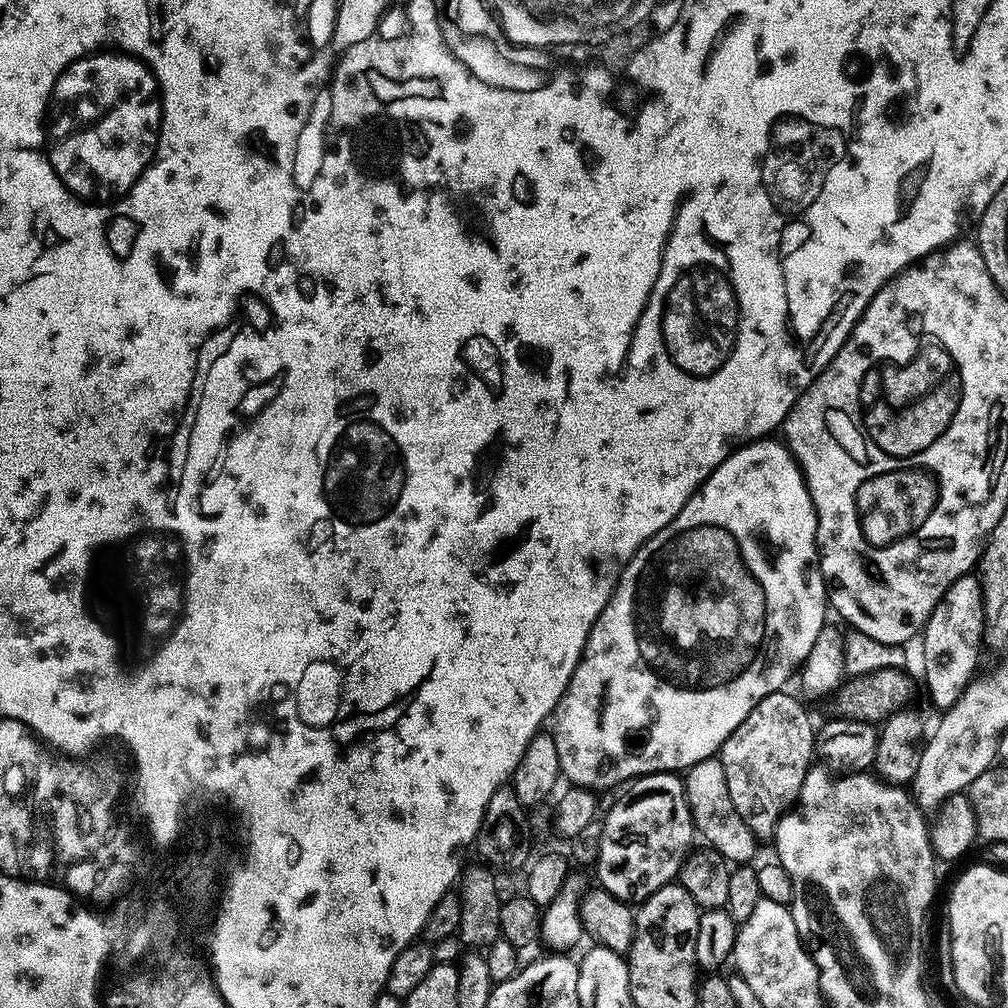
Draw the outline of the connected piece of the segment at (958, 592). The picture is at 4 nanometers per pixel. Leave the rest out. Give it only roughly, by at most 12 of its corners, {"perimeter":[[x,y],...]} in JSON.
{"perimeter":[[958,578],[922,633],[939,710],[962,698],[982,653],[979,579]]}

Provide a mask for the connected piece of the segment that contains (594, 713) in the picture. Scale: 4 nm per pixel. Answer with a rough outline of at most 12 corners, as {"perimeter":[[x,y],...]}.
{"perimeter":[[756,438],[624,566],[560,771],[710,759],[830,616],[795,456]]}

